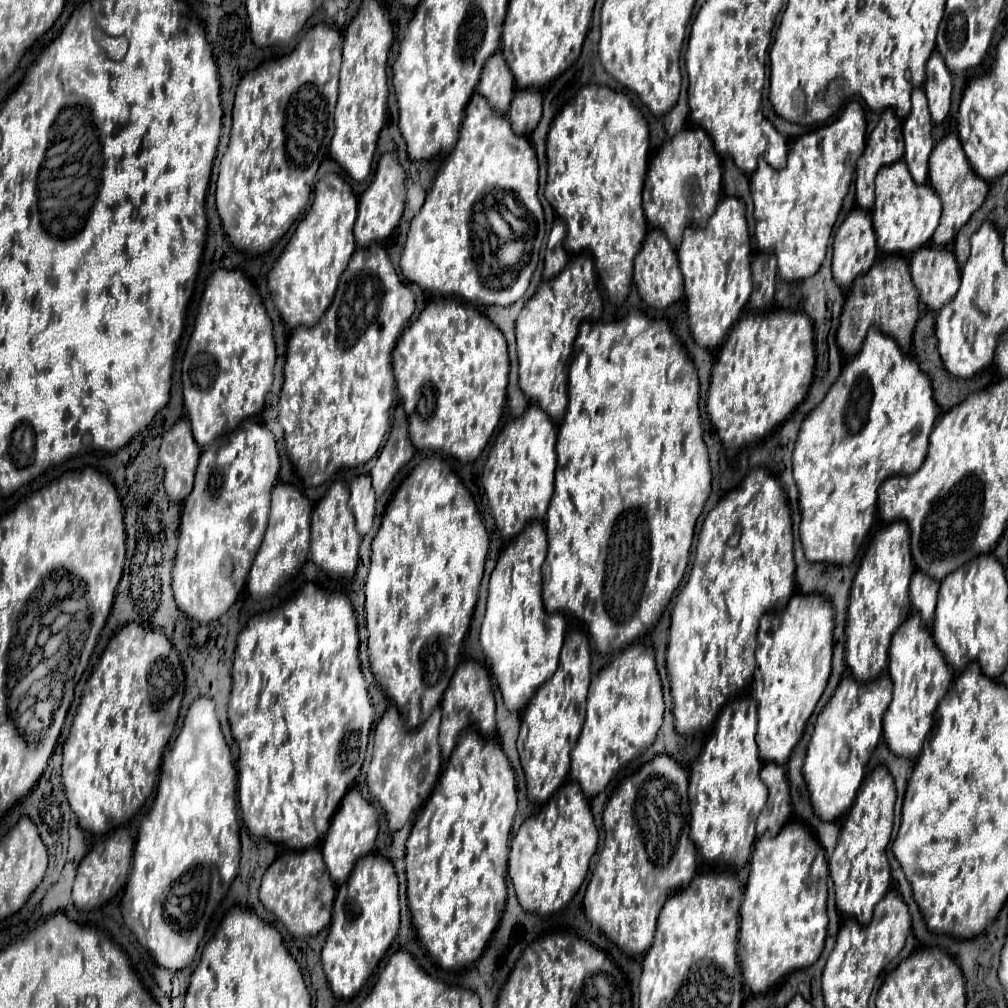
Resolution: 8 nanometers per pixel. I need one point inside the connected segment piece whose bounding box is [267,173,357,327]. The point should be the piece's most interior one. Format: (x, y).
(303, 281)

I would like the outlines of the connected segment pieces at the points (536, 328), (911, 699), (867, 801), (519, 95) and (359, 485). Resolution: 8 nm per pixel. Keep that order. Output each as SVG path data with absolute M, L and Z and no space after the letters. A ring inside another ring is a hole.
M575 253L569 265L551 281L543 281L527 301L517 321L519 385L531 403L543 405L545 413L561 423L567 407L567 373L573 359L573 343L583 319L599 319L601 293L597 289L595 263L589 253Z
M911 613L891 639L889 677L893 681L893 701L883 717L885 743L895 755L917 757L933 725L933 713L953 681L951 667L943 661L943 653L939 653L931 631L923 625L917 613Z
M885 765L873 769L873 773L863 781L853 807L847 811L837 847L829 859L829 873L835 885L837 907L855 917L861 925L871 921L875 905L885 897L891 887L891 867L887 861L887 845L893 827L893 807L895 807L895 781Z
M517 89L507 117L517 135L531 135L531 131L541 119L541 91Z
M357 475L351 481L351 511L357 521L359 535L367 535L375 517L375 493L369 475Z

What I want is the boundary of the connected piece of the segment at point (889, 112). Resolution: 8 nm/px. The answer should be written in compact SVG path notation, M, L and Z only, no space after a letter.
M885 109L877 127L867 139L867 147L857 163L857 205L865 211L871 211L875 201L875 175L883 165L891 165L903 157L903 133L901 119L893 109Z

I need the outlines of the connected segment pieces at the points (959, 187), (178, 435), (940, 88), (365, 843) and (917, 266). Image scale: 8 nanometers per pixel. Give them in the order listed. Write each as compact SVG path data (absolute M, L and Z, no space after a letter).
M947 133L935 143L933 153L929 157L929 183L935 185L933 189L937 191L937 195L941 199L941 205L943 205L943 215L941 215L939 227L935 229L933 243L949 245L955 239L957 231L969 221L969 217L985 201L985 195L989 191L989 183L975 175L975 171L971 169L965 153L961 149L961 141L957 139L955 133Z
M179 419L165 435L159 447L159 457L165 467L165 491L171 501L183 501L193 489L193 475L199 463L201 447L195 445L189 423Z
M931 53L931 59L927 63L925 93L929 99L931 119L935 123L941 123L949 113L951 91L953 91L953 77L951 73L947 73L947 65L943 65L943 57L939 57L939 53Z
M351 789L341 801L341 807L331 821L331 827L323 839L323 849L321 849L327 871L335 883L343 883L349 877L351 869L355 867L355 861L371 853L377 831L379 831L379 823L377 823L375 809L363 799L363 795L357 789Z
M927 245L927 249L919 249L919 253L911 255L909 265L921 301L931 311L939 311L941 305L951 301L951 295L957 293L959 265L951 249Z

